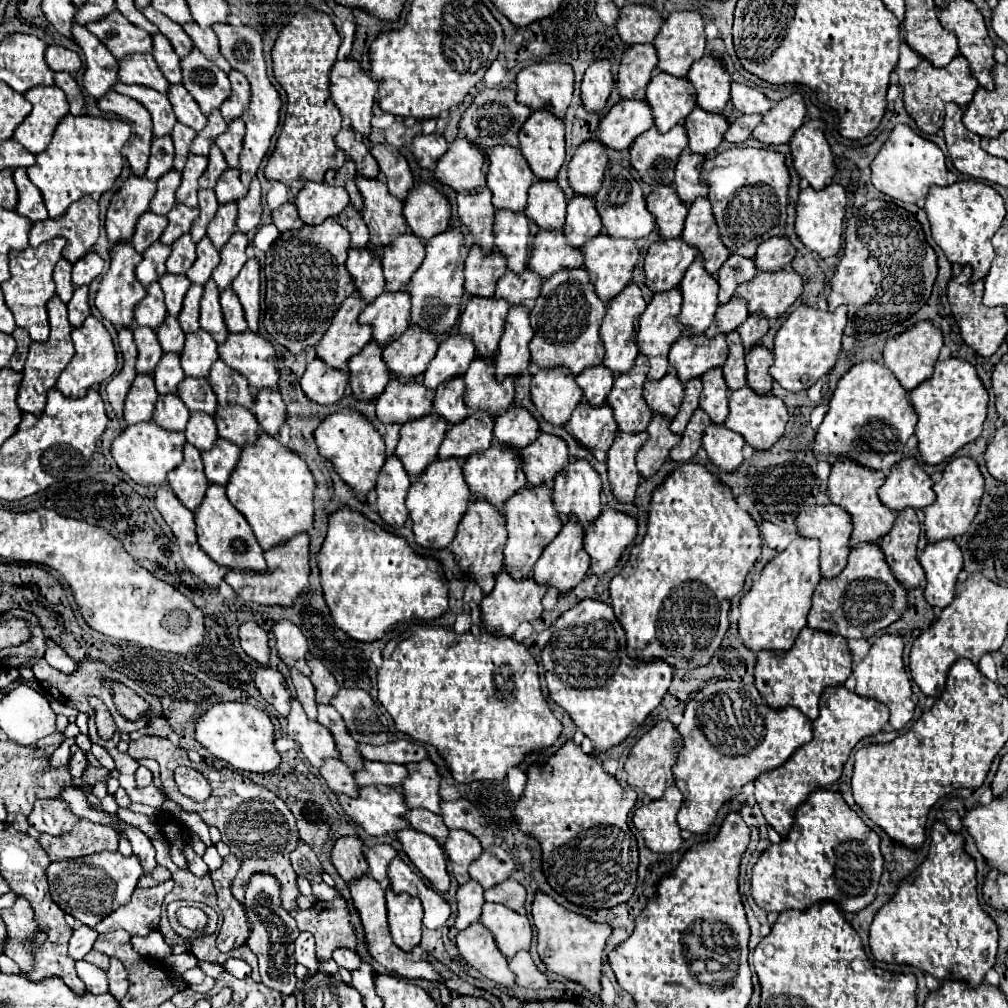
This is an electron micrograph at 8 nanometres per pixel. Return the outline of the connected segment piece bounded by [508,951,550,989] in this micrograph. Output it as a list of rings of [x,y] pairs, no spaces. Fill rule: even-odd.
[[[528,951],[516,953],[512,959],[508,959],[508,965],[510,965],[512,973],[516,975],[516,983],[522,987],[542,989],[542,987],[548,987],[548,983],[550,983],[548,977],[536,969]]]

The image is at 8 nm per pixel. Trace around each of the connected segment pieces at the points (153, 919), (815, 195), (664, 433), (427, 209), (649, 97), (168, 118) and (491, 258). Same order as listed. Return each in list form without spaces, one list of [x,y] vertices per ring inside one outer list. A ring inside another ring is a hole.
[[[168,879],[166,883],[150,889],[136,889],[132,893],[132,899],[128,905],[112,911],[108,917],[100,921],[94,929],[98,933],[110,933],[116,929],[124,929],[130,935],[148,935],[158,925],[158,907],[162,907],[162,901],[166,893],[170,893],[174,887],[174,881]]]
[[[828,185],[822,191],[816,191],[812,187],[804,189],[800,193],[798,205],[796,205],[796,223],[794,231],[798,239],[820,259],[834,257],[842,247],[842,229],[846,211],[846,191],[842,185]]]
[[[654,417],[646,429],[648,441],[644,443],[644,447],[640,447],[636,455],[636,467],[640,477],[644,479],[652,477],[660,469],[670,449],[680,441],[680,437],[668,429],[668,423],[670,421],[664,421],[664,417]]]
[[[422,183],[414,187],[404,203],[404,219],[410,233],[422,241],[432,239],[436,233],[448,229],[450,203],[434,187]]]
[[[666,73],[654,75],[646,89],[646,103],[652,109],[654,127],[660,133],[666,133],[674,125],[682,123],[696,107],[694,99],[696,93],[692,93],[690,81]]]
[[[116,83],[112,89],[116,93],[136,99],[138,103],[142,103],[148,109],[152,123],[154,123],[154,135],[158,135],[158,137],[168,135],[172,131],[172,125],[176,125],[176,117],[172,113],[170,101],[164,93],[158,93],[144,85],[124,85],[124,83]]]
[[[472,247],[468,259],[464,261],[464,289],[472,297],[492,297],[496,283],[504,273],[504,261],[496,257],[496,251],[484,255],[480,253],[480,249]]]

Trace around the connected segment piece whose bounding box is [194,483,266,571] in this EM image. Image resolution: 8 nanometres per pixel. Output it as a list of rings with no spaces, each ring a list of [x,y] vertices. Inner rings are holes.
[[[210,483],[202,503],[194,511],[194,521],[196,521],[196,533],[198,533],[198,543],[200,547],[220,565],[226,565],[230,569],[254,569],[254,571],[264,571],[266,561],[264,561],[264,551],[260,549],[250,525],[244,521],[244,515],[234,509],[224,493],[224,487]]]

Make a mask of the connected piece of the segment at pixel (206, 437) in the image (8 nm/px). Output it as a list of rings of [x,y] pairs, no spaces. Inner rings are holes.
[[[192,411],[184,435],[186,435],[186,441],[192,443],[196,449],[200,449],[200,451],[210,449],[218,435],[214,417],[210,417],[208,413],[202,413],[202,411]]]

